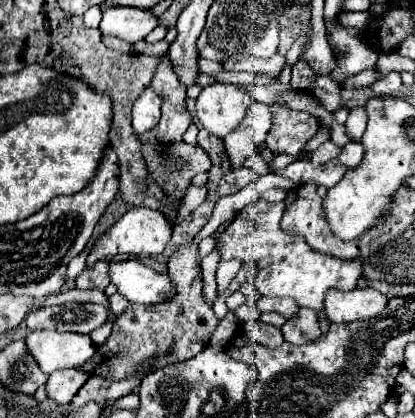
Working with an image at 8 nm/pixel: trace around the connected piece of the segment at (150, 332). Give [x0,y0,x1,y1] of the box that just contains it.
[82,240,218,380]

